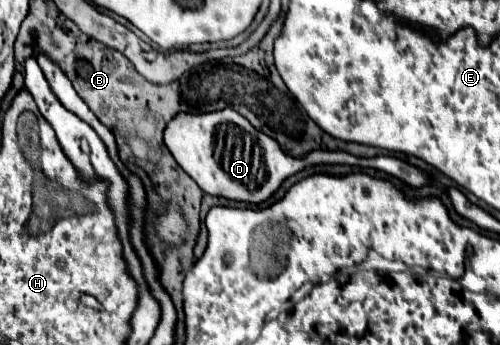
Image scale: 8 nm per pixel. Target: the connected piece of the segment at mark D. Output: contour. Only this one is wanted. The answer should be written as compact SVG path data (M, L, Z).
M231 108L209 114L177 114L165 128L165 146L169 148L177 164L197 182L197 186L205 194L247 204L265 202L283 184L285 178L317 164L347 164L359 168L375 168L379 172L395 176L409 188L419 188L429 180L425 172L393 156L357 158L347 152L315 150L303 158L291 158L281 150L281 146L273 138L255 130L241 114Z

